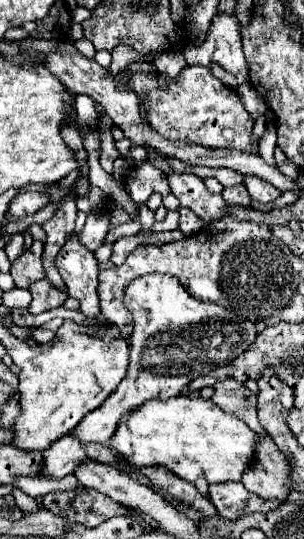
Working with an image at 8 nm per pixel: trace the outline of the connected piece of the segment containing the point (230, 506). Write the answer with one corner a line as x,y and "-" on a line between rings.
241,483
210,484
209,501
227,521
237,521
251,513
269,513
279,507
279,501
269,501
261,499
259,495
251,495
251,491
247,491

